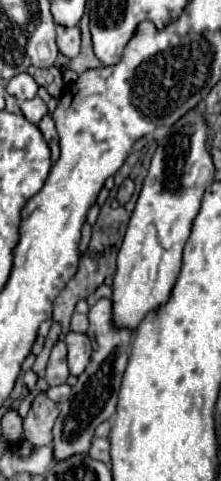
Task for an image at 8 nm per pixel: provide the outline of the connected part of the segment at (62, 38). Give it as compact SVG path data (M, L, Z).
M63 25L57 27L57 47L61 55L65 55L67 59L77 57L79 45L81 45L79 27L63 27Z

